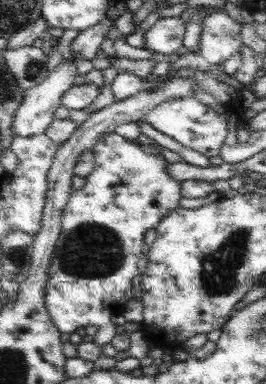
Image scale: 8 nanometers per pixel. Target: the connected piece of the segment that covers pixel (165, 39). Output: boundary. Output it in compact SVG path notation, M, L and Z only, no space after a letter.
M180 17L160 18L143 33L143 47L151 54L173 54L183 45L185 30Z

